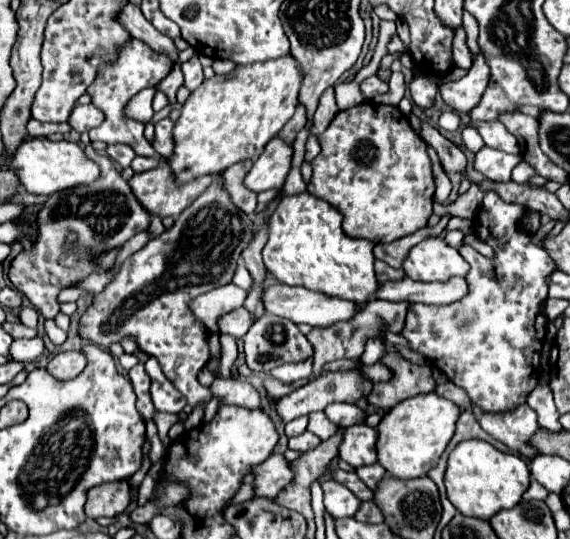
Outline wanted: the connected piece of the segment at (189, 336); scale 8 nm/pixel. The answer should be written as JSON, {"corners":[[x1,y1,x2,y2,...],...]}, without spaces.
{"corners":[[218,174,214,184,206,188,206,192,198,196,176,218,172,228,164,230,160,236,152,238,142,250,124,260,116,278,100,294,94,296,92,306,82,316,80,336,88,338,92,344,102,344,102,346,120,342,122,336,134,336,142,352,146,352,148,356,156,356,162,372,186,396,186,402,192,408,196,406,206,408,208,402,212,400,212,394,210,388,204,388,196,380,196,374,208,362,208,344,206,344,208,330,202,326,202,322,198,322,192,316,192,312,188,310,188,302,198,294,210,292,212,288,232,282,238,258,242,250,248,248,248,244,252,242,252,230,254,230,252,220,232,204,228,190,222,186,222,174]]}

